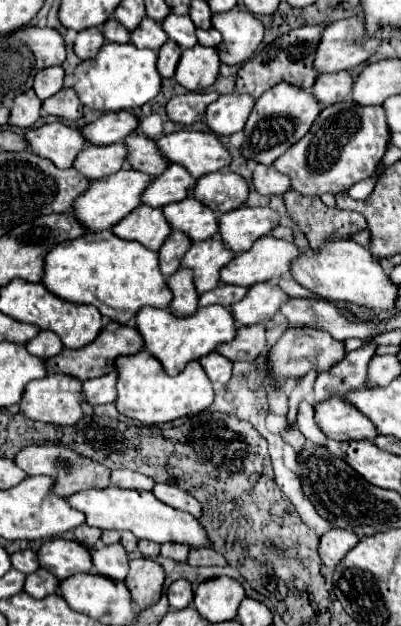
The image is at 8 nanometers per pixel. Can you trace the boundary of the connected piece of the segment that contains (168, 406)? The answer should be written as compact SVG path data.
M142 350L132 356L118 356L114 368L118 372L118 398L114 404L120 414L140 420L142 424L162 424L182 416L192 416L206 410L214 400L212 382L198 362L186 364L186 368L178 376L166 376L162 372L162 366L158 366L158 360Z

